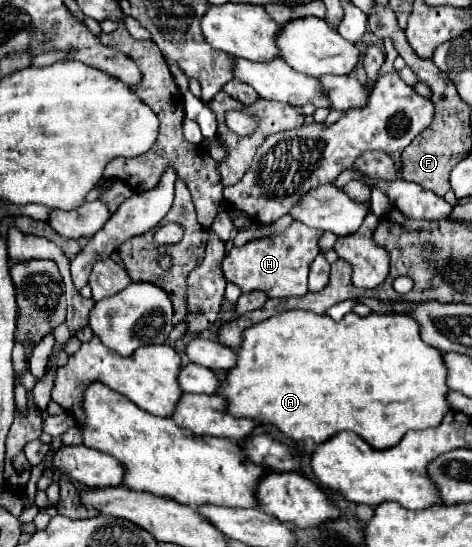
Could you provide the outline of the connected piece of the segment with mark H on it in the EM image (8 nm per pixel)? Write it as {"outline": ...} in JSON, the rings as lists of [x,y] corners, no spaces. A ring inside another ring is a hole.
{"outline":[[[291,222],[289,228],[271,236],[251,240],[241,248],[231,248],[223,258],[223,274],[243,292],[263,290],[269,298],[289,298],[307,294],[307,272],[313,258],[319,254],[319,230],[309,230],[303,222]]]}

